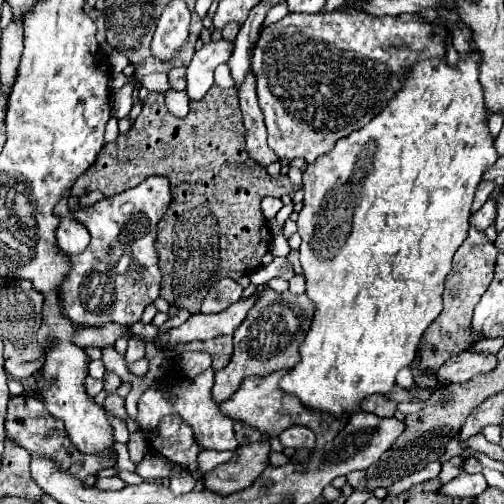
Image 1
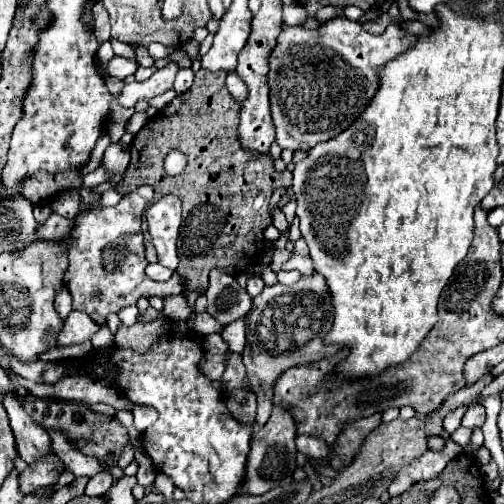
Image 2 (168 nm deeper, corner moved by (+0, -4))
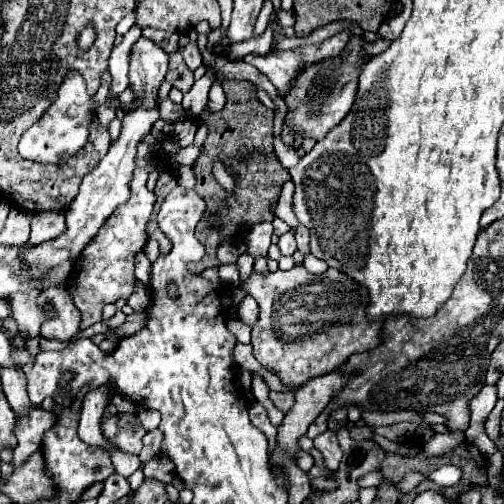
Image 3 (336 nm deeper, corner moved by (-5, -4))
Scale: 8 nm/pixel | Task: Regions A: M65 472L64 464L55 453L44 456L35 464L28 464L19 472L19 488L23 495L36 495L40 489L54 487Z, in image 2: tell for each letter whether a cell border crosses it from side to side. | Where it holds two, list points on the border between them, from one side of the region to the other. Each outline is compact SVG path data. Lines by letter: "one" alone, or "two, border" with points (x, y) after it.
A: one

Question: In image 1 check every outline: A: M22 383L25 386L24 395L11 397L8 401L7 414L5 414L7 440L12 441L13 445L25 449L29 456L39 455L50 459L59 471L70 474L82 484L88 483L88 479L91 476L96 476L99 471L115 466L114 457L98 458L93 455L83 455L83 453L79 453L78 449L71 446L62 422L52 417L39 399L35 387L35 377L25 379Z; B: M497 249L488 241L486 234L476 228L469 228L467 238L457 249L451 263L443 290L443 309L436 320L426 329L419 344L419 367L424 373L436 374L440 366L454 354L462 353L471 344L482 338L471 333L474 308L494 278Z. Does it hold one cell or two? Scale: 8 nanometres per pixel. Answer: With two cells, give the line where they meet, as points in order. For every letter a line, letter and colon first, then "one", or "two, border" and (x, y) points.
A: one
B: one

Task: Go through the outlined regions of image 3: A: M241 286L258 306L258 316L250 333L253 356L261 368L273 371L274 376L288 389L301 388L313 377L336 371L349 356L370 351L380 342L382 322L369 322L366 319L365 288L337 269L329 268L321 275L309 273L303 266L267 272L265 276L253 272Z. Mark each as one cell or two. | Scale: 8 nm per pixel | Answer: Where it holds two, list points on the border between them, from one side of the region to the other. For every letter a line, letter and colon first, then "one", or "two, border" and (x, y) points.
A: one

